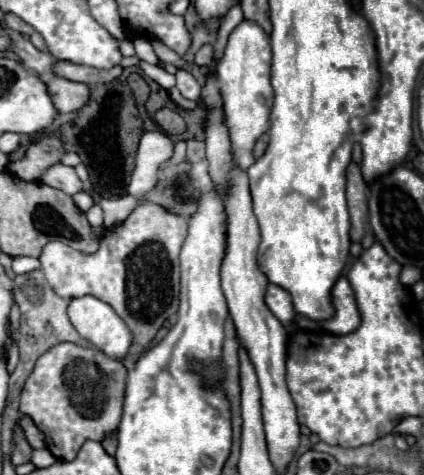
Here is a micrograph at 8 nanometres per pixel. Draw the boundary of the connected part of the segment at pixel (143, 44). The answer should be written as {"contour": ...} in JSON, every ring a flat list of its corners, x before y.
{"contour":[[134,38,134,46,136,46,136,56,140,60,146,60,148,64,160,64,156,52,152,50,152,44,148,38]]}

